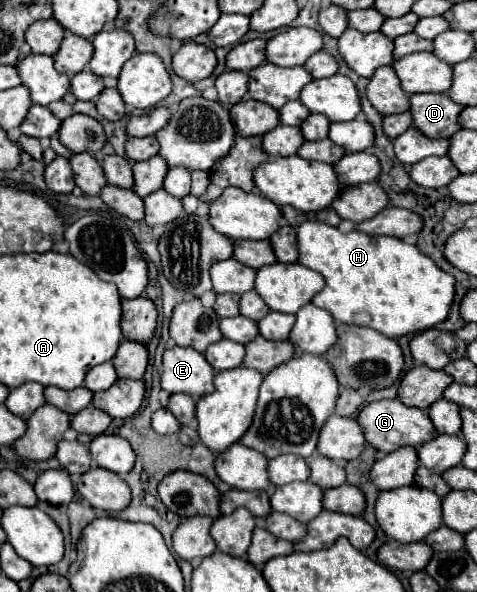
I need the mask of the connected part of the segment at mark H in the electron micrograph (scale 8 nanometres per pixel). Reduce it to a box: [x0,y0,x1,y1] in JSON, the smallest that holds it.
[294,221,454,339]

